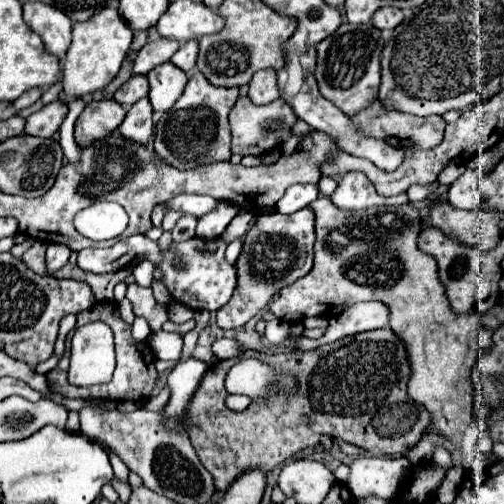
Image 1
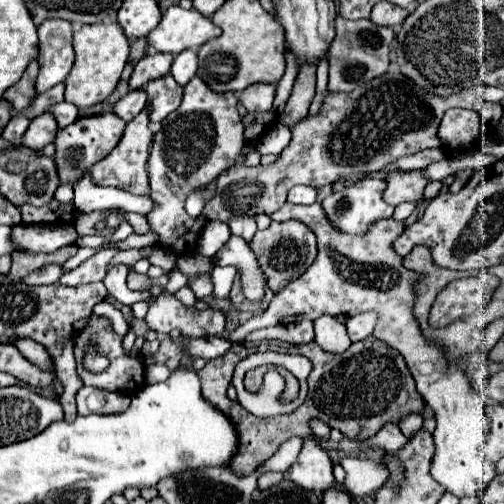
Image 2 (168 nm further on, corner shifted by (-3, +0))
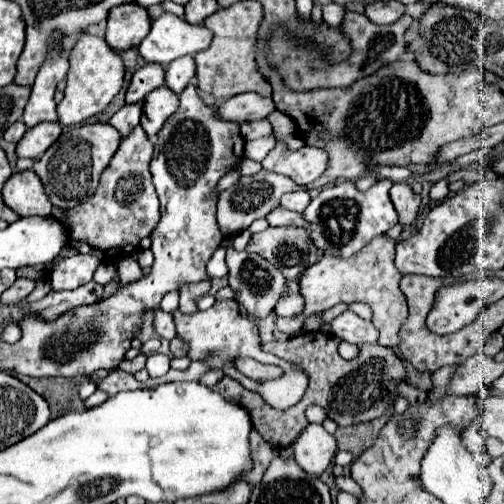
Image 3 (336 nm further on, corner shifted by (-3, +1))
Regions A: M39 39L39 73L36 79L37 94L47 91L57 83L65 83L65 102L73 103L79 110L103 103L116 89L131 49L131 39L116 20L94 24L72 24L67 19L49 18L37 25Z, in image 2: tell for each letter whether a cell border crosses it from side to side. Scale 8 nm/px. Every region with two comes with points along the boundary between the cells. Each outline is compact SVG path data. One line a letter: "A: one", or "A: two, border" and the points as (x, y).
A: two, border (74, 26), (72, 30), (74, 60), (63, 81)

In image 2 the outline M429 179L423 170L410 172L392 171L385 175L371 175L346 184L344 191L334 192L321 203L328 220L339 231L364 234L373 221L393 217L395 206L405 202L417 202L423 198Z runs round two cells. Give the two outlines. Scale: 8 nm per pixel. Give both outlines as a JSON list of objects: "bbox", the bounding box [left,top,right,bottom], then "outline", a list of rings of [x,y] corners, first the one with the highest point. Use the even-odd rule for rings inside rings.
[{"bbox":[382,170,429,206],"outline":[[[423,170],[410,172],[392,171],[382,175],[385,182],[383,191],[384,202],[392,206],[405,202],[417,202],[423,198],[425,187],[429,183]]]},{"bbox":[321,175,395,234],"outline":[[[371,175],[346,184],[344,191],[334,192],[321,203],[328,220],[339,231],[349,234],[364,234],[373,221],[393,217],[395,206],[384,202],[385,182],[380,175]]]}]

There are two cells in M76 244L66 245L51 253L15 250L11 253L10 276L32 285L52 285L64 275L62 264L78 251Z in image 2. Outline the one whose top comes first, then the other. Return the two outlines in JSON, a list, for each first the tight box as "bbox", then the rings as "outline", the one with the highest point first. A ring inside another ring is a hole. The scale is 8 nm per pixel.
[{"bbox":[10,244,78,280],"outline":[[[76,244],[66,245],[51,253],[32,253],[31,251],[15,250],[11,253],[10,276],[17,280],[33,273],[38,268],[49,264],[63,264],[78,251]]]},{"bbox":[23,264,64,285],"outline":[[[62,264],[44,265],[44,267],[36,269],[36,271],[23,278],[23,281],[32,285],[52,285],[58,283],[64,275],[62,267]]]}]

